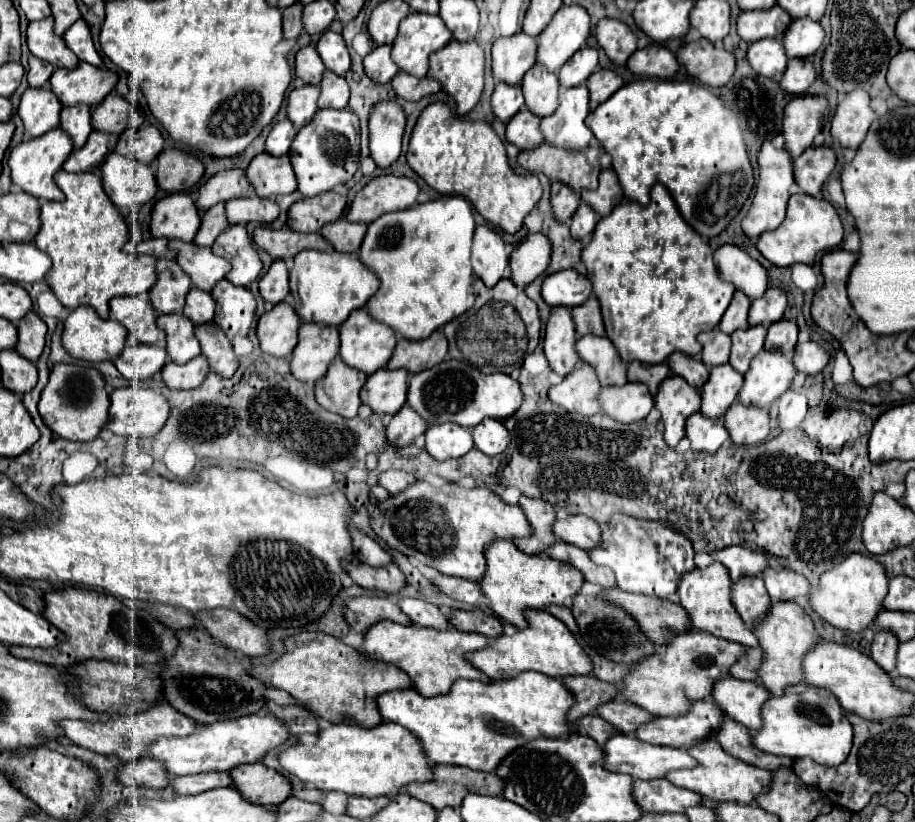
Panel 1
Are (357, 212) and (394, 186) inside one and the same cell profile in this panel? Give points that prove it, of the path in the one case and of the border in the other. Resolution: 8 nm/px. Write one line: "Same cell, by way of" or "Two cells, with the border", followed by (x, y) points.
Same cell, by way of (376, 198)

